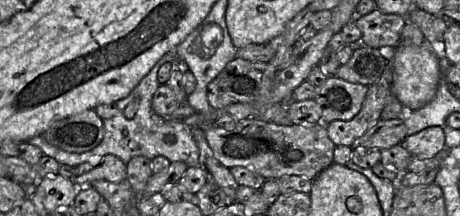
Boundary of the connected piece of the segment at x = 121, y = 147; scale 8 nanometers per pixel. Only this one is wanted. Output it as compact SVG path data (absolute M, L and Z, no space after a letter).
M172 51L167 52L154 65L126 98L115 103L118 114L103 120L104 137L94 149L83 153L67 152L48 143L41 135L30 138L28 142L39 147L45 155L53 157L60 164L68 164L73 167L104 155L115 155L125 164L135 156L144 156L150 160L157 156L164 156L171 162L181 161L186 163L188 167L198 166L200 152L193 137L194 128L179 120L159 116L152 108L152 97L160 86L158 71L164 63L169 62L173 62Z

